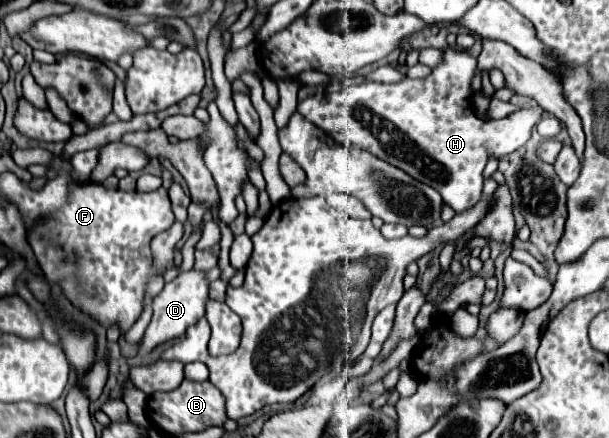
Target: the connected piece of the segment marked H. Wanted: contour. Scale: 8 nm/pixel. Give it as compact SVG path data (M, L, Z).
M449 47L443 63L427 79L405 79L401 83L367 81L341 91L313 93L297 105L311 123L327 131L343 145L359 145L379 159L403 169L417 181L437 189L457 213L481 199L483 169L491 155L497 159L513 153L531 137L533 125L541 119L539 105L517 109L497 121L483 121L471 107L471 77L477 59Z

